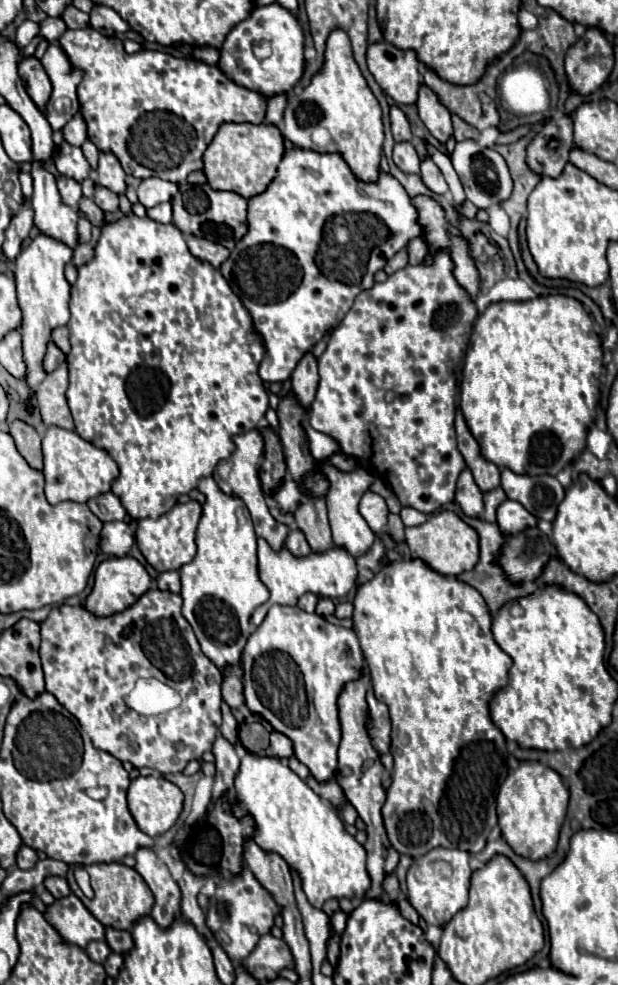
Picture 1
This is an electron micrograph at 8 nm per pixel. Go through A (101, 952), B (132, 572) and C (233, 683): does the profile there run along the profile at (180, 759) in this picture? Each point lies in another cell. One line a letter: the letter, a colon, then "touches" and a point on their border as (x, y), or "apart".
A: apart
B: touches (114, 613)
C: touches (220, 684)

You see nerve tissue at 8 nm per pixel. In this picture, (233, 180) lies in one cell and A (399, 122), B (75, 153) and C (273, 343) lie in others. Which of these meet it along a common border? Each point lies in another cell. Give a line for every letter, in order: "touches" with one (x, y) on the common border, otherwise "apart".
A: apart
B: apart
C: touches (271, 180)

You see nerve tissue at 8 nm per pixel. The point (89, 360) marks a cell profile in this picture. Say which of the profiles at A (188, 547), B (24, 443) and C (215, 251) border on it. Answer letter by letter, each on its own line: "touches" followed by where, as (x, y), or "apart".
A: touches (158, 515)
B: touches (41, 451)
C: touches (198, 257)

